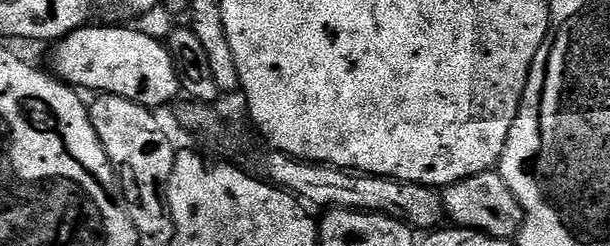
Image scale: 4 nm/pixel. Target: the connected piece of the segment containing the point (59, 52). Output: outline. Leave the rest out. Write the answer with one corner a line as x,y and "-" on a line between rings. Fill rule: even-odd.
87,24
58,39
54,50
54,70
61,81
83,91
115,94
141,106
166,106
180,94
180,79
174,57
150,34
126,26

